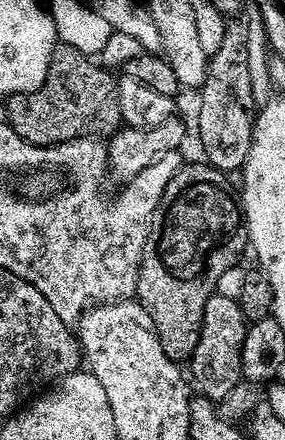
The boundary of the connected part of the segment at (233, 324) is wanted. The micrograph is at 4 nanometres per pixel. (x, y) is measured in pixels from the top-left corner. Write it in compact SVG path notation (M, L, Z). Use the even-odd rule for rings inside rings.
M216 294L207 298L207 306L203 306L203 326L199 334L199 346L195 346L193 355L187 361L187 367L193 371L193 380L197 383L196 391L206 396L208 400L228 401L230 394L242 383L241 355L246 327L245 315L236 300Z

